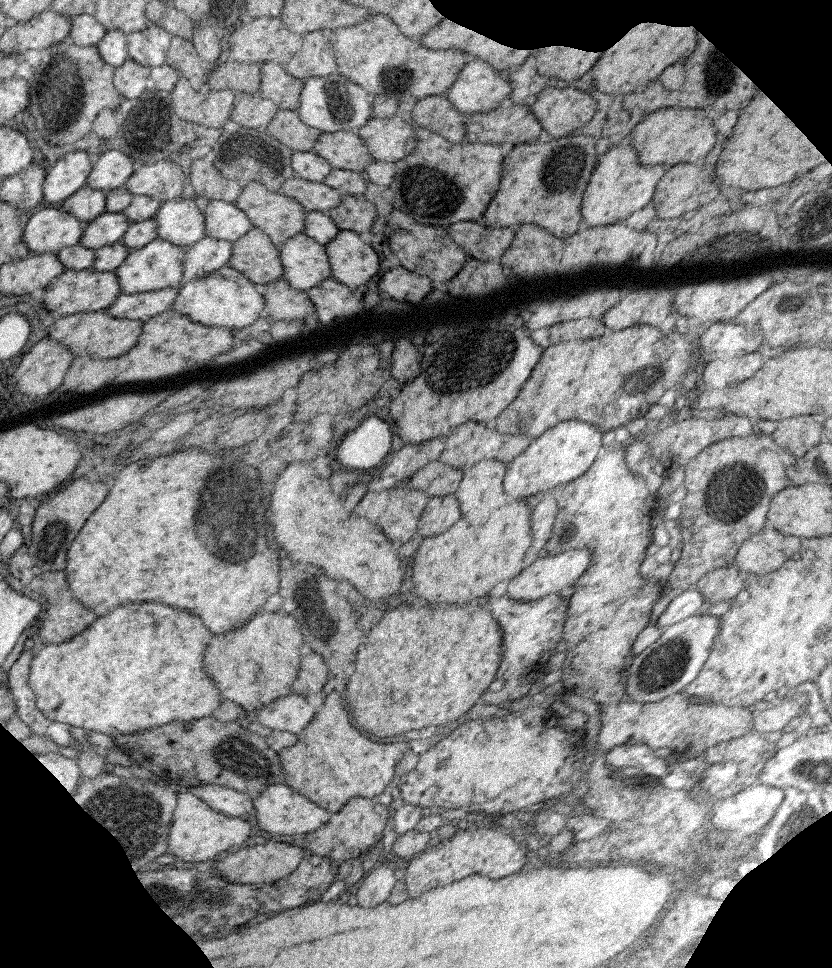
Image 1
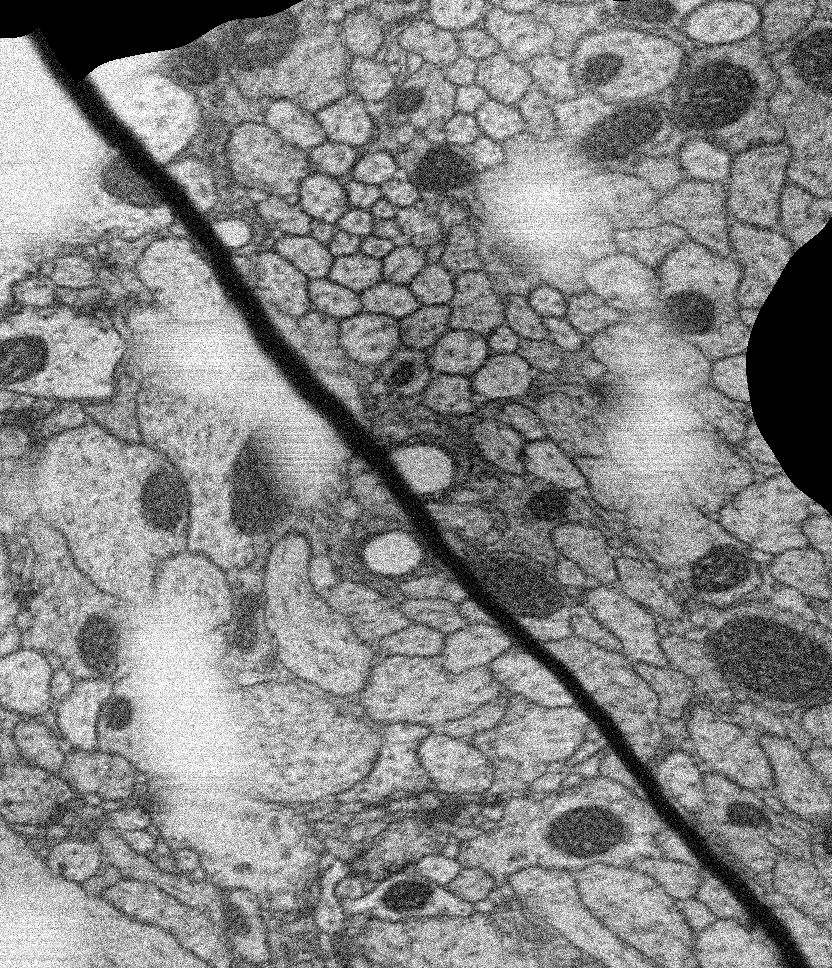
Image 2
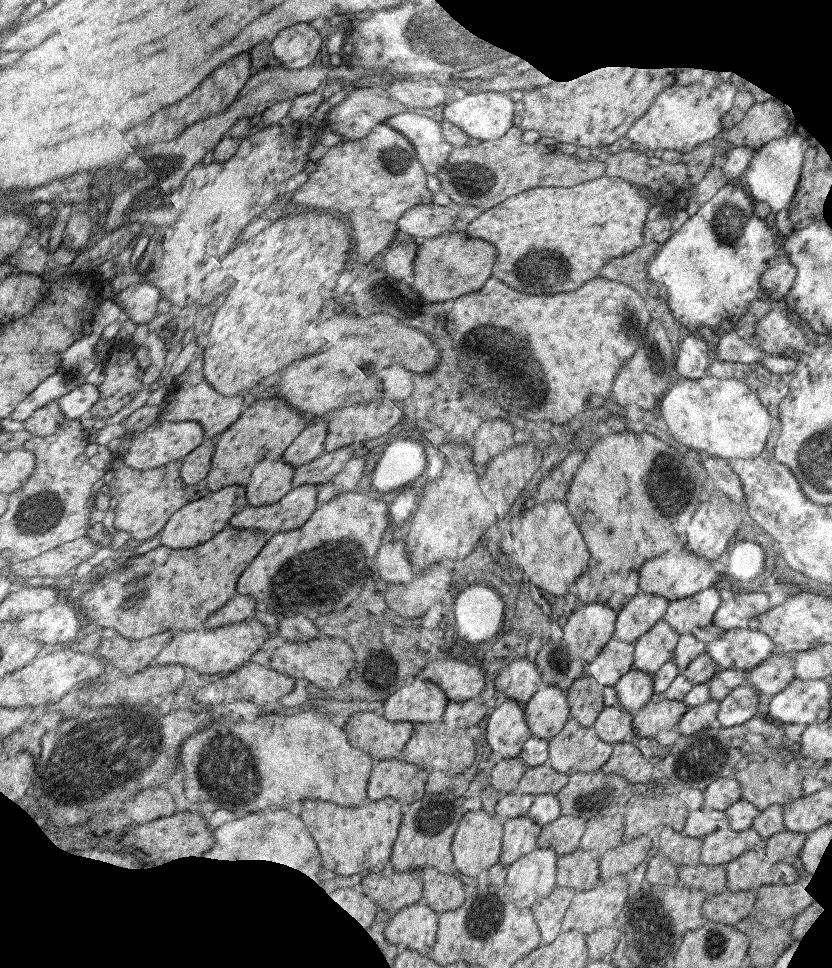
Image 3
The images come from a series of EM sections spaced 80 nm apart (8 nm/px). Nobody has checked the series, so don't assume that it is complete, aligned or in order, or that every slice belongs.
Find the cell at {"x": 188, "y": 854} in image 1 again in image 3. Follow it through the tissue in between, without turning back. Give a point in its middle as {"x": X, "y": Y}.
{"x": 481, "y": 117}

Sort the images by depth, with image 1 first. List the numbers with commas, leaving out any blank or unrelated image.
1, 2, 3

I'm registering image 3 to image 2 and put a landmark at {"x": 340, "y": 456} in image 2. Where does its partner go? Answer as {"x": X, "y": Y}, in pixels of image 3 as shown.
{"x": 483, "y": 447}

